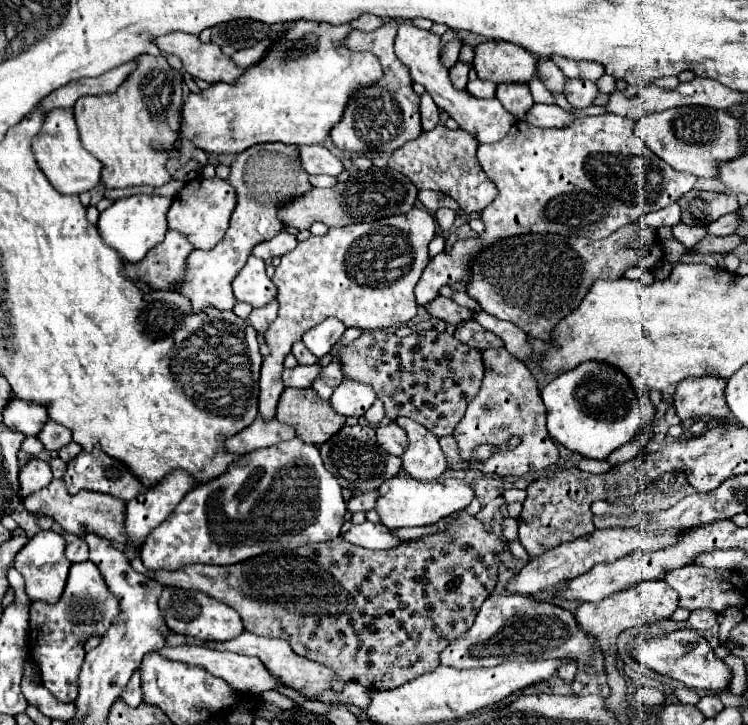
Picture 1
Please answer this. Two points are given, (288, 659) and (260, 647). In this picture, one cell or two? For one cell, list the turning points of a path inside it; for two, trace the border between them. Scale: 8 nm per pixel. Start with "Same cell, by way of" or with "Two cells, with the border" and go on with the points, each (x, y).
Same cell, by way of (274, 656)

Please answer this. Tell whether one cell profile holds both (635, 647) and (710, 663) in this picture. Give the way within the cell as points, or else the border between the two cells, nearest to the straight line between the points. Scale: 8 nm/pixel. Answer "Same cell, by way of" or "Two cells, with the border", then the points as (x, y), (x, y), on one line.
Same cell, by way of (672, 667), (699, 668)

